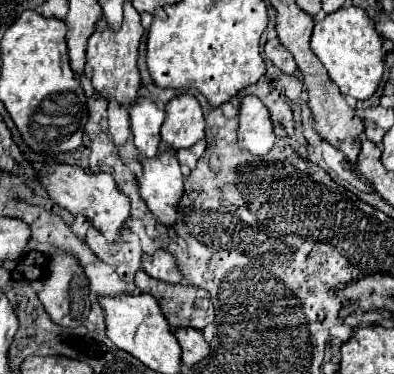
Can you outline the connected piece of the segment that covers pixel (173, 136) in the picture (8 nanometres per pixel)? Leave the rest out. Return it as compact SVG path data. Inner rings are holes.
M184 92L166 104L162 140L174 150L190 148L198 140L204 140L204 116L192 94Z

